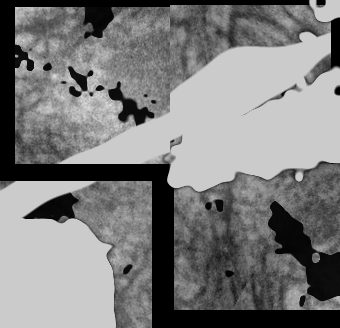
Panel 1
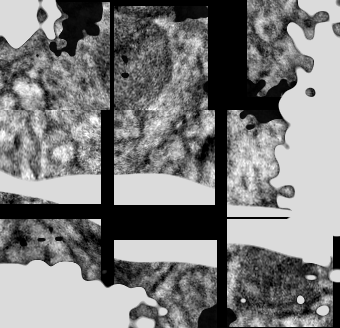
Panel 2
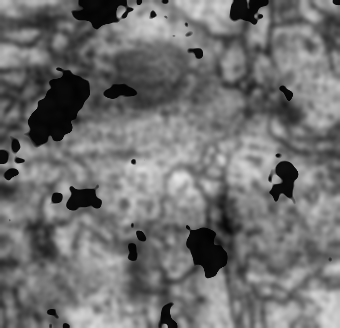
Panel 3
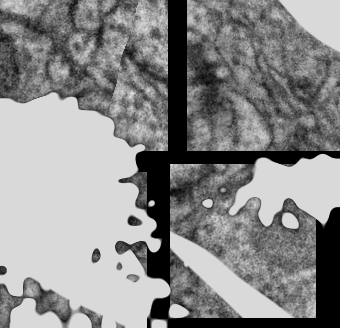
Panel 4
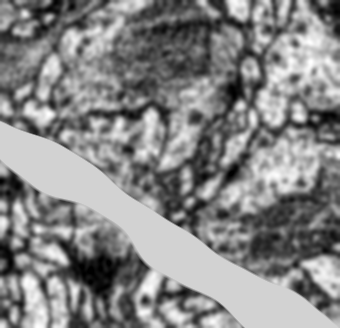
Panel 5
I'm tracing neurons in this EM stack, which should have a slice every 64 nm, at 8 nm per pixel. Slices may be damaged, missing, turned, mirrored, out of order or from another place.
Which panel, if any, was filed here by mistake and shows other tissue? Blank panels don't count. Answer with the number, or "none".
none

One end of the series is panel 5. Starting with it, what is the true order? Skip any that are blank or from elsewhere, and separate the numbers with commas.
5, 2, 4, 1, 3

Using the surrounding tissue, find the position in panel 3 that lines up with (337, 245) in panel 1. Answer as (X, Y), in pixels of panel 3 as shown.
(321, 269)

